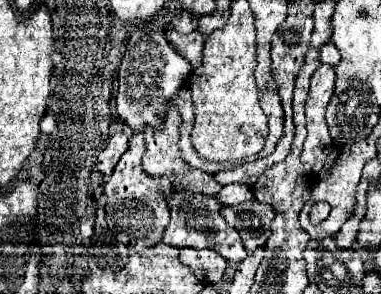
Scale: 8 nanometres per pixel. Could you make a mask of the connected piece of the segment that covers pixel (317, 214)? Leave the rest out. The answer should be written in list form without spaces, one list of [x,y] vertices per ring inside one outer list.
[[[320,202],[320,204],[316,204],[314,208],[312,208],[312,212],[310,212],[310,220],[312,222],[324,222],[326,218],[328,218],[328,214],[330,214],[330,206],[326,204],[326,202]]]

